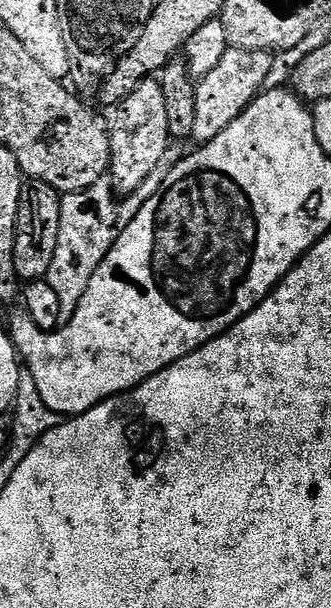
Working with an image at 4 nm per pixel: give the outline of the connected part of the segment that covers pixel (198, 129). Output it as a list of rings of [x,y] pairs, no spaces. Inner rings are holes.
[[[230,46],[219,64],[196,83],[195,128],[192,141],[197,144],[209,142],[231,124],[262,93],[264,80],[270,75],[274,55],[267,50],[244,50]]]

